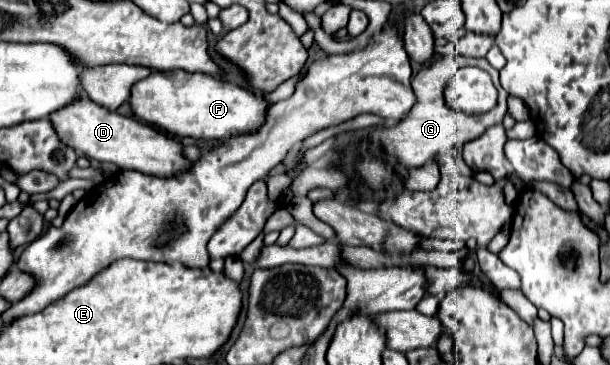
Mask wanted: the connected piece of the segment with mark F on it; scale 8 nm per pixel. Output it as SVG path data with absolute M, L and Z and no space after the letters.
M154 72L132 86L132 112L140 120L168 134L190 136L196 140L226 142L232 136L258 132L264 126L270 108L272 104L264 94L198 72Z

